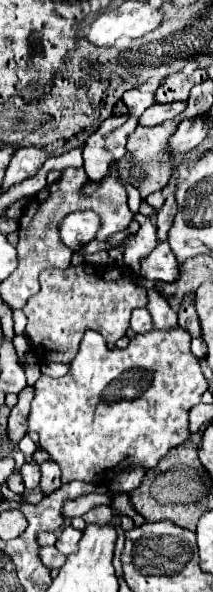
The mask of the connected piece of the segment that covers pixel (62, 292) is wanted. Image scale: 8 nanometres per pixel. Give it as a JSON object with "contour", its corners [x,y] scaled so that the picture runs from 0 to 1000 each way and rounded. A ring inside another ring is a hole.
{"contour":[[[385,444],[319,454],[207,454],[188,465],[188,492],[113,519],[113,532],[131,535],[122,569],[141,573],[141,590],[188,610],[338,613],[394,559],[460,559],[498,579],[535,583],[592,566],[620,522],[685,519],[685,512],[685,488],[638,478],[629,465],[563,451]]]}

